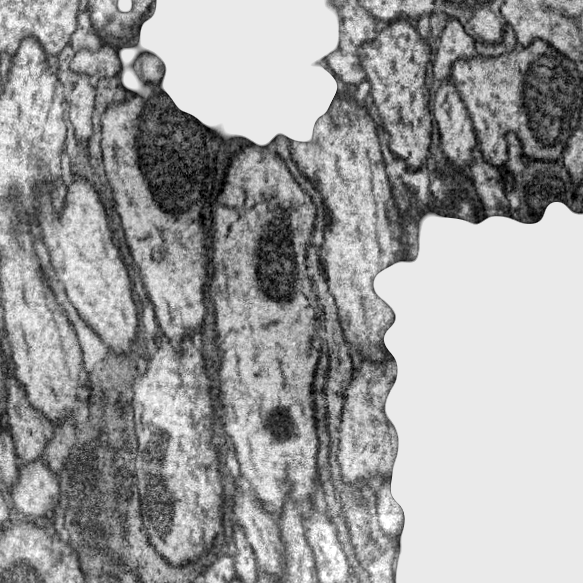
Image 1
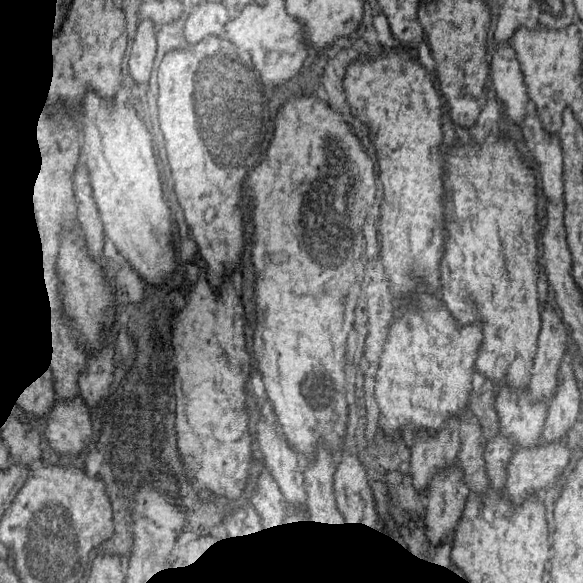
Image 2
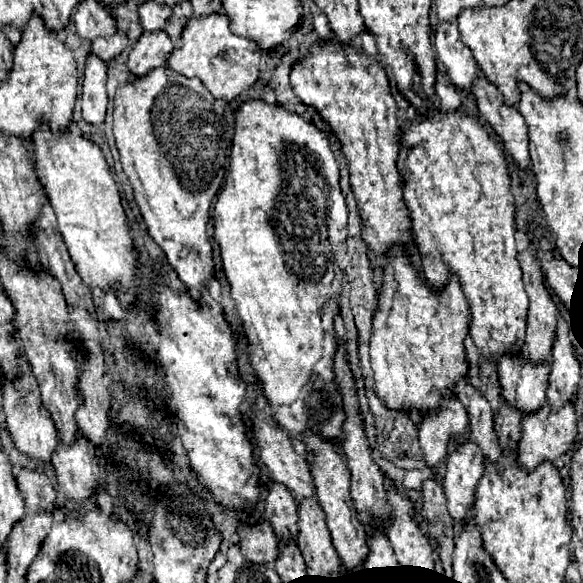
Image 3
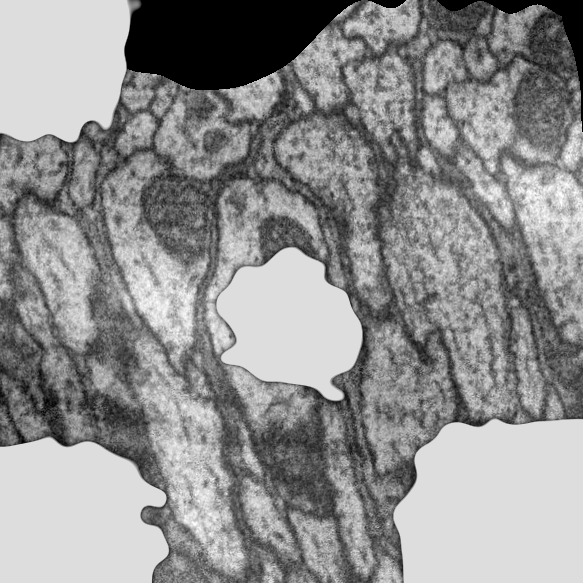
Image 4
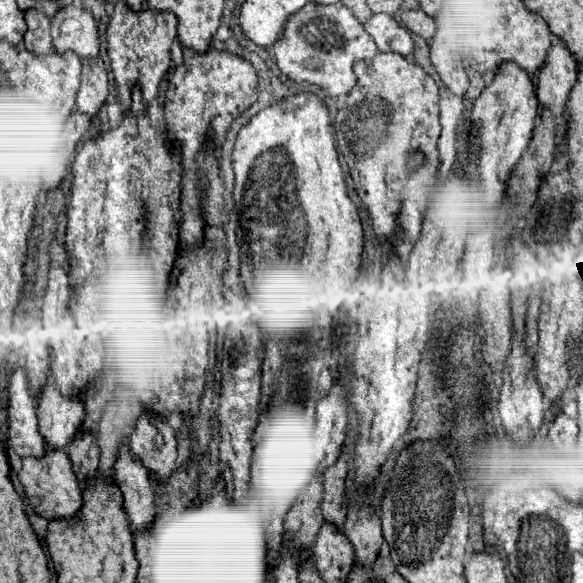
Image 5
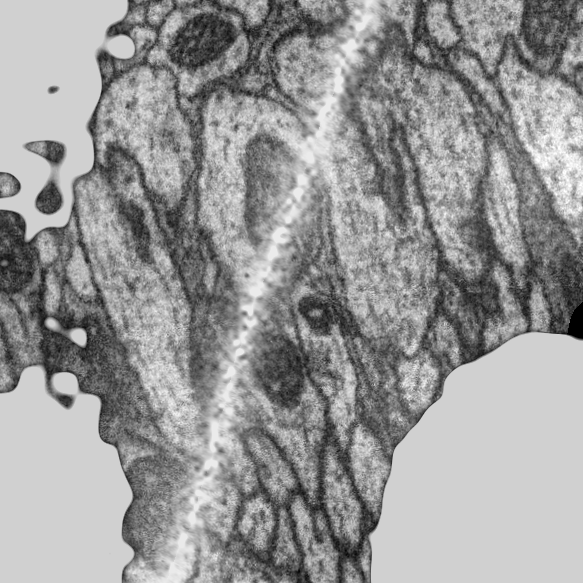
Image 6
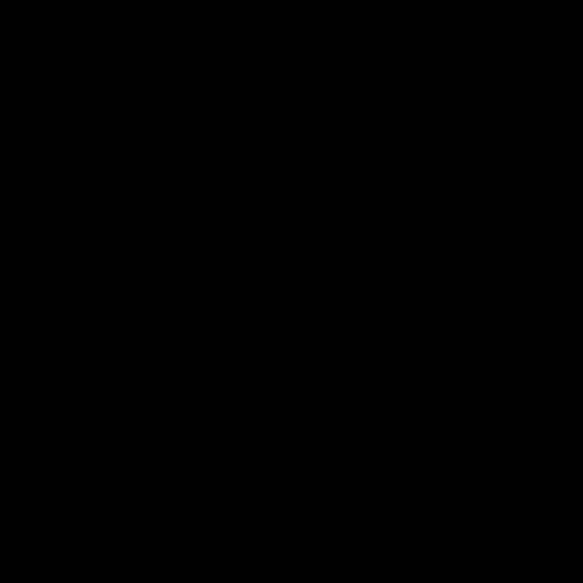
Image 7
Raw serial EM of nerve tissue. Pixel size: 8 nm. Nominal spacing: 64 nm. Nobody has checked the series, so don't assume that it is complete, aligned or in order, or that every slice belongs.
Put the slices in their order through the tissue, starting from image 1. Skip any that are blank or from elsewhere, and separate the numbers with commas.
1, 2, 3, 4, 5, 6

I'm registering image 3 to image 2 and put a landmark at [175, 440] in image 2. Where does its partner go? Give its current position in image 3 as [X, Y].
[186, 478]

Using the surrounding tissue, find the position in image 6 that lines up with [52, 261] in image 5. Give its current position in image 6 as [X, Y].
[511, 200]

